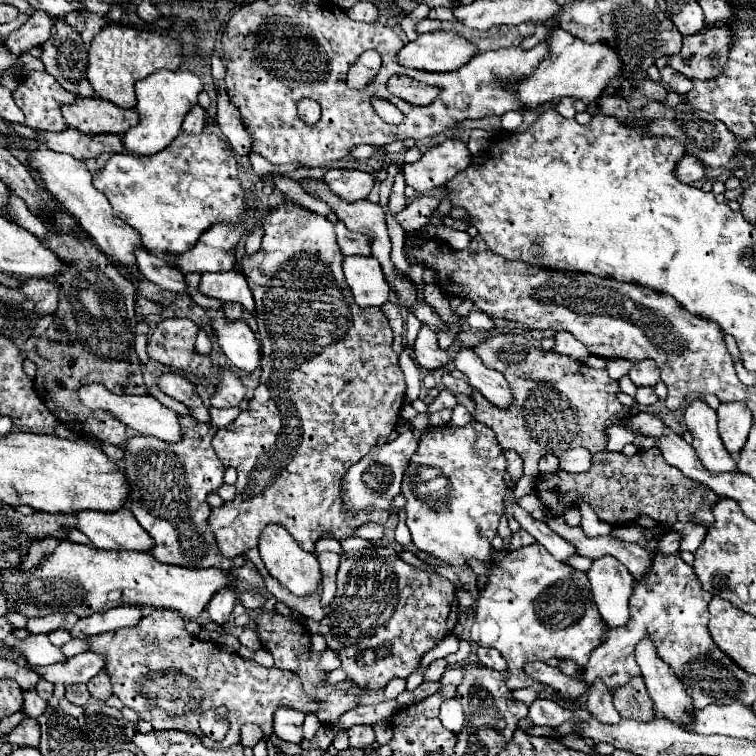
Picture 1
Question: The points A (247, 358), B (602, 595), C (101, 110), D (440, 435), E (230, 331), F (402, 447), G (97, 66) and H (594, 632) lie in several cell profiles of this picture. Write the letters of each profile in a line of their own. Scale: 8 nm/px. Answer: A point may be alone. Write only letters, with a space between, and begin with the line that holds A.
A E
B
C
D
F
G
H

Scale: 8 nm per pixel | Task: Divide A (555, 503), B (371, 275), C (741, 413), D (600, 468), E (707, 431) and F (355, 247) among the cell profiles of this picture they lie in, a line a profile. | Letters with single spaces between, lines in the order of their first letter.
A D
B
C
E
F

